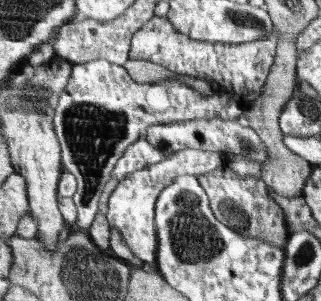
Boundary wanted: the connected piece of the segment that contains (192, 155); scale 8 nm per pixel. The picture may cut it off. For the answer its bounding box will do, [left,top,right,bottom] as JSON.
[107,149,227,272]

